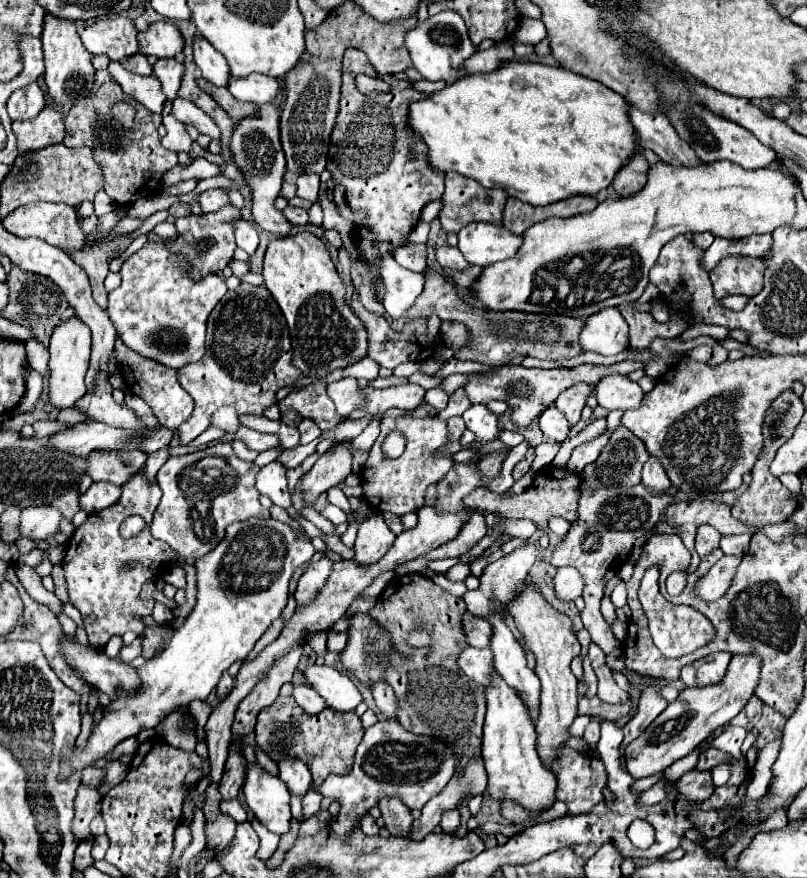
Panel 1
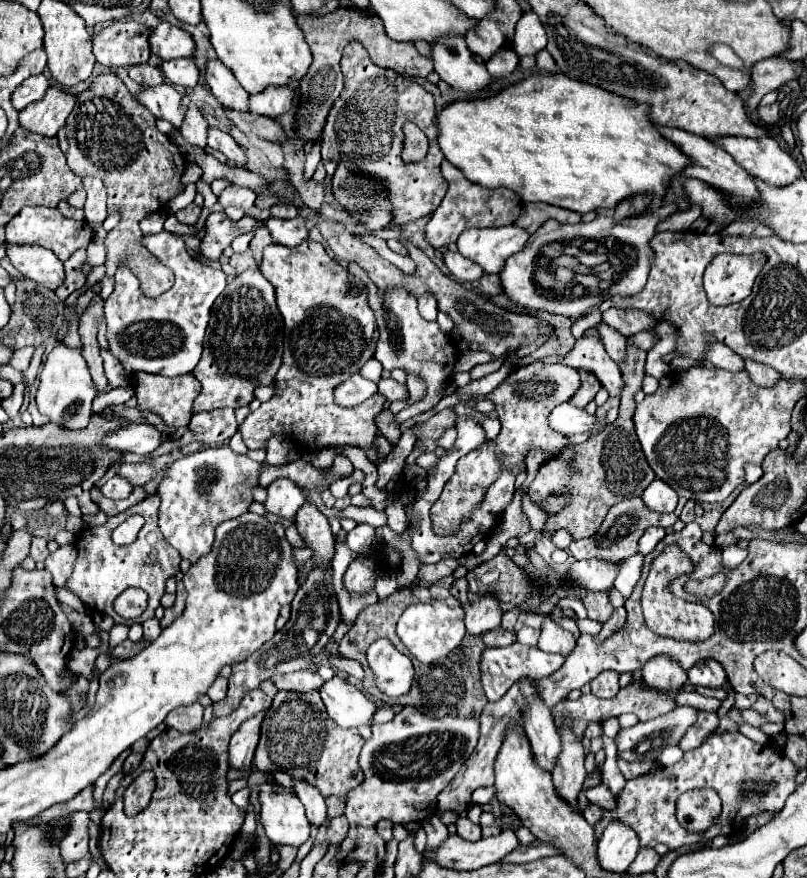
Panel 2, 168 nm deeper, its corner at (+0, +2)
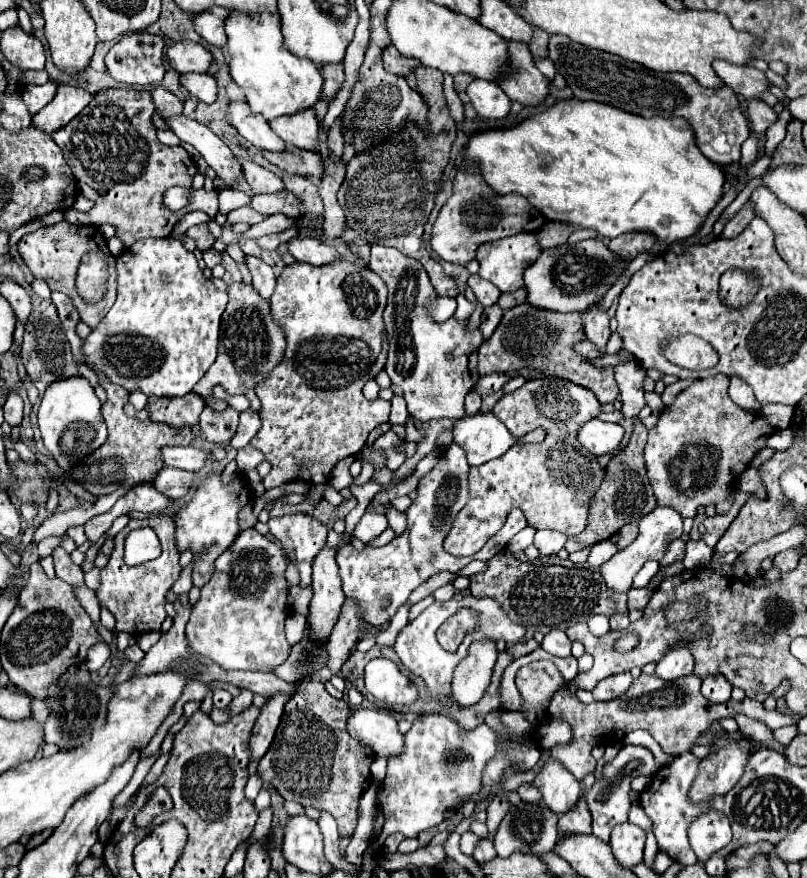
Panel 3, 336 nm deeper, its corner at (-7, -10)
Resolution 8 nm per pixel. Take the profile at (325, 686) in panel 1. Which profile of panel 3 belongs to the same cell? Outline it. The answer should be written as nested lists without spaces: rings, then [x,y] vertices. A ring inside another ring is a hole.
[[[352,709],[346,721],[346,729],[352,739],[370,747],[376,755],[390,757],[402,753],[404,735],[398,731],[398,723],[392,715],[380,709]]]

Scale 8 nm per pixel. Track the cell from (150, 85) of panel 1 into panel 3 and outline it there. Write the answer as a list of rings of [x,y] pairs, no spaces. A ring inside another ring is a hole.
[[[186,115],[168,117],[166,125],[180,141],[194,145],[202,153],[204,161],[216,171],[218,177],[222,177],[226,181],[228,187],[232,187],[234,179],[242,177],[240,161],[206,125],[198,123],[196,119],[190,119]]]

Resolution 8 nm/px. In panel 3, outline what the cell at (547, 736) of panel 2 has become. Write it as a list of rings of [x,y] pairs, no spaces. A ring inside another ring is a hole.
[[[540,747],[540,753],[544,753],[546,757],[544,757],[542,767],[536,773],[532,785],[542,793],[544,803],[554,813],[568,811],[578,801],[578,795],[582,793],[582,787],[574,779],[574,775],[570,775],[570,771],[566,771],[566,767],[562,767],[562,763],[558,763],[550,755],[548,749]]]

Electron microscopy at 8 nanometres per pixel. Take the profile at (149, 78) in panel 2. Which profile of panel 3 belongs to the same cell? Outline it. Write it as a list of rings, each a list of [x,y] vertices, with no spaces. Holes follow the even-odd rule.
[[[162,85],[154,87],[150,91],[152,95],[152,101],[154,101],[154,107],[156,107],[156,113],[162,117],[162,119],[168,119],[170,115],[178,115],[182,113],[182,101],[168,89],[164,89]]]

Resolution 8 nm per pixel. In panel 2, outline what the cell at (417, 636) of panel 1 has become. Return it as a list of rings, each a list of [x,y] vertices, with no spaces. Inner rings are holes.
[[[455,597],[429,599],[425,603],[409,605],[397,621],[397,637],[411,651],[411,655],[421,663],[433,663],[447,657],[447,651],[455,649],[465,635],[465,611]]]

